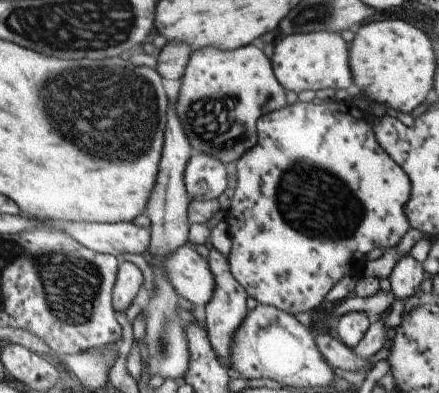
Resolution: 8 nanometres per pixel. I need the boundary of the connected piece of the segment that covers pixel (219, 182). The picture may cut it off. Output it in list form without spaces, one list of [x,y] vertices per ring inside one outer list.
[[[197,151],[189,156],[182,180],[190,201],[217,199],[229,186],[225,165],[217,158]]]

